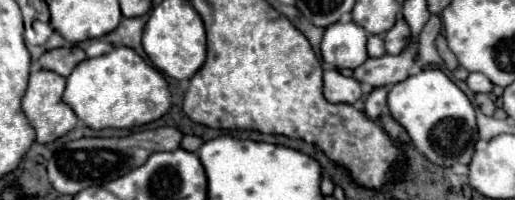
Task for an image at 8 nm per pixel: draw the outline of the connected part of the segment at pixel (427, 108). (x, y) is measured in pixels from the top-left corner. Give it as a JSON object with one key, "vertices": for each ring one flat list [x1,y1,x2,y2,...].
{"vertices":[[425,68,389,90,389,114,407,130,413,146,433,164,455,166,469,164,473,148,479,140,475,110,469,98,441,72,439,68]]}

